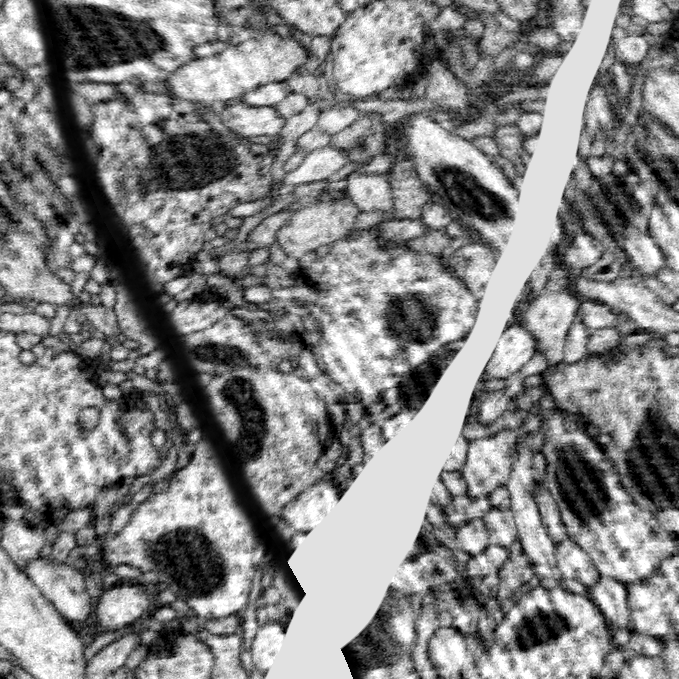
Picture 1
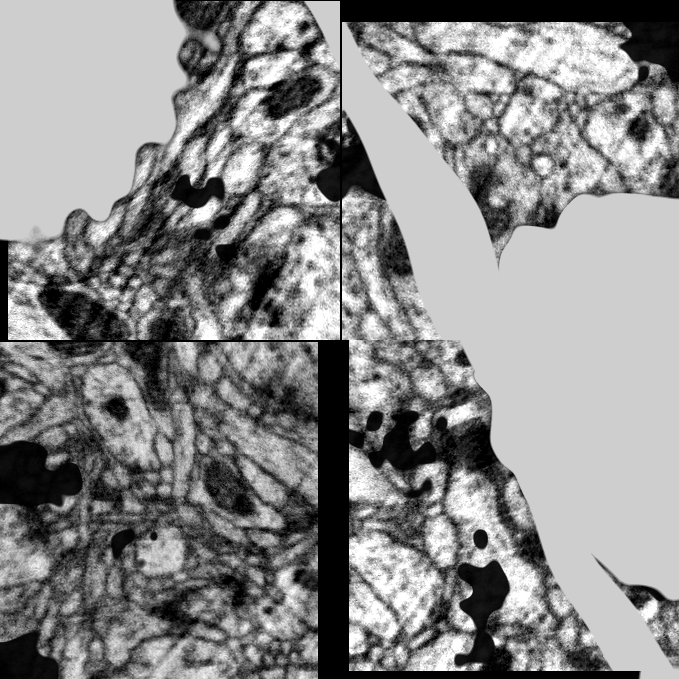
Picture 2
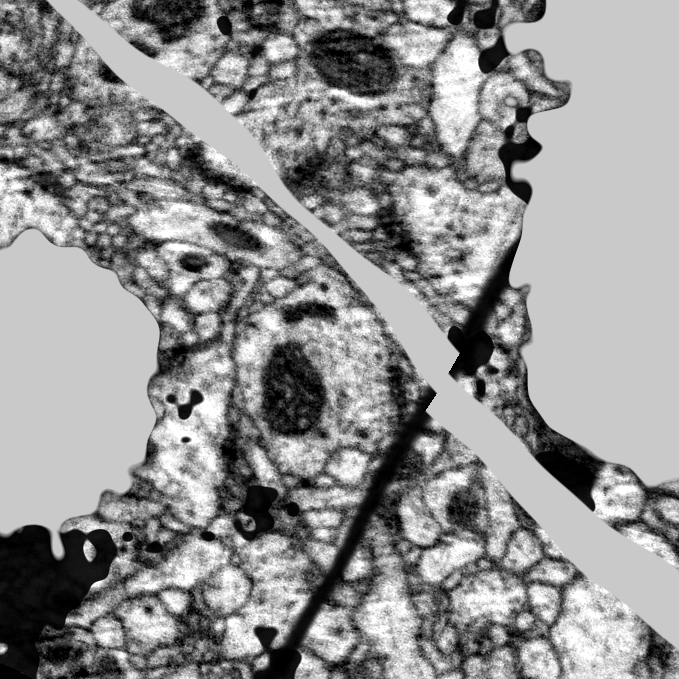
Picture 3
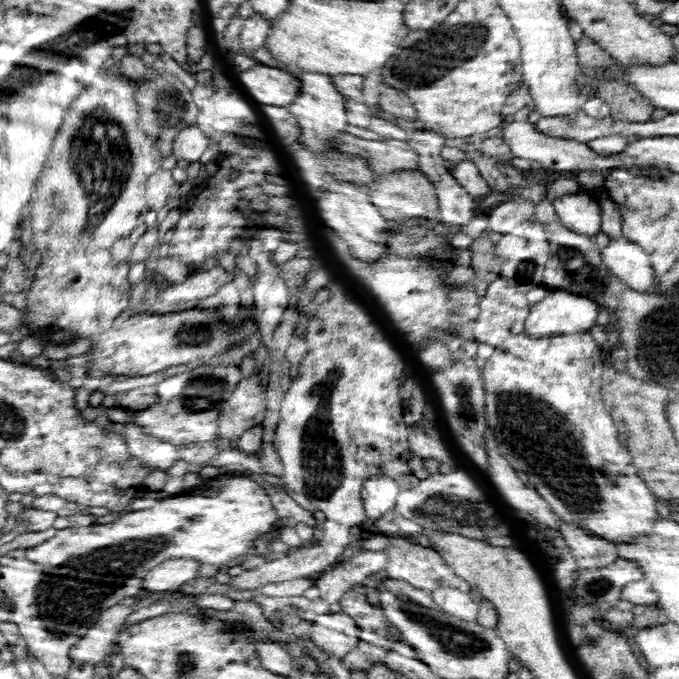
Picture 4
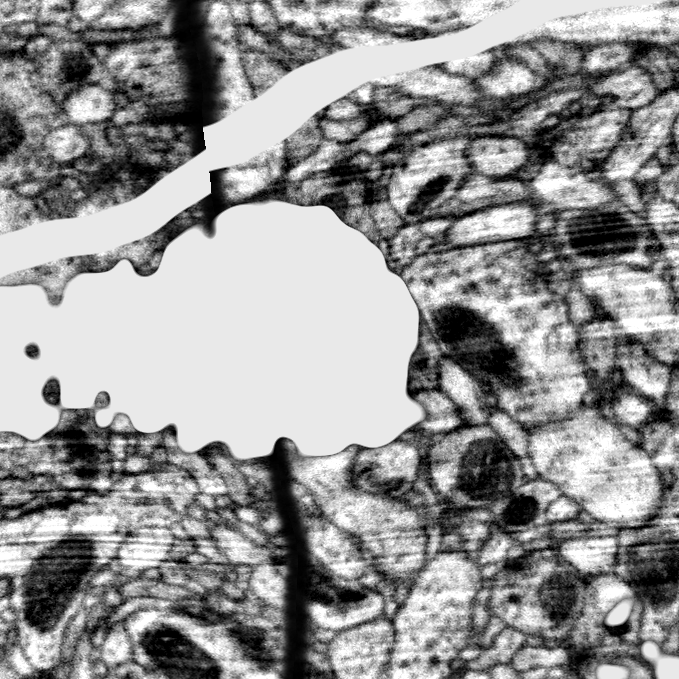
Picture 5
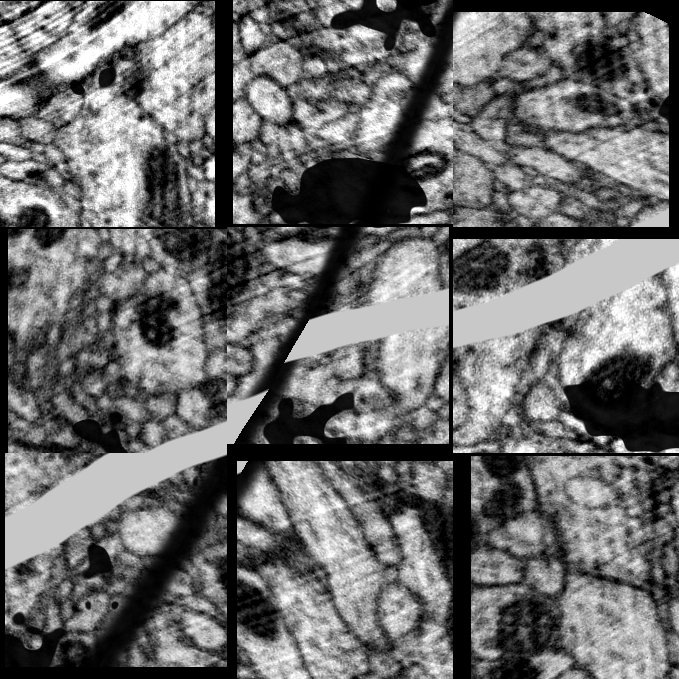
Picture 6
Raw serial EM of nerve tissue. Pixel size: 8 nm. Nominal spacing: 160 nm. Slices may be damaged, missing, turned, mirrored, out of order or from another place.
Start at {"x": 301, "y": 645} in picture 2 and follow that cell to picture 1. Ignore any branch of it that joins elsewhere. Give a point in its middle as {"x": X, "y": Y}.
{"x": 270, "y": 647}

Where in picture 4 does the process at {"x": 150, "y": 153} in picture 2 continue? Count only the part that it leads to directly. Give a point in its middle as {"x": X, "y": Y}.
{"x": 191, "y": 143}

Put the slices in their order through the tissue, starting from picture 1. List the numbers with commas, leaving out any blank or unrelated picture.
1, 3, 4, 5, 6, 2

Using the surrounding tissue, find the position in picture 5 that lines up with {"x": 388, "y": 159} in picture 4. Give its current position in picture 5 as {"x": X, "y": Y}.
{"x": 236, "y": 69}

